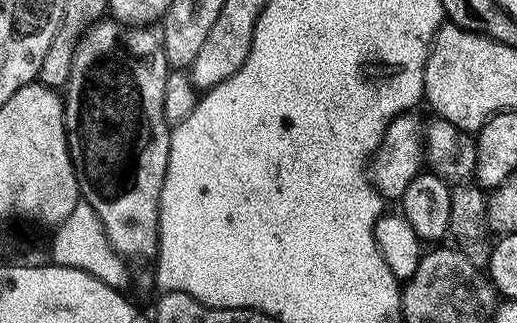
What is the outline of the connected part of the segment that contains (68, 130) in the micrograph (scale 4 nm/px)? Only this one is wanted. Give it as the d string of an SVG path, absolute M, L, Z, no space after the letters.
M102 18L97 21L96 24L92 24L91 27L83 35L77 37L76 44L73 45L73 61L71 62L71 70L69 71L69 80L63 89L63 103L65 105L65 133L67 134L67 146L69 147L69 156L73 160L73 169L77 175L77 181L81 187L81 199L84 203L91 206L91 210L95 210L95 214L99 214L99 222L103 222L103 230L107 234L107 242L111 242L111 246L115 250L115 254L119 254L125 259L126 264L129 265L131 272L131 280L134 285L138 284L141 288L153 288L155 284L155 272L154 264L157 258L157 243L159 242L159 198L161 197L161 191L163 190L163 182L165 181L165 175L167 174L167 162L169 161L169 134L171 131L171 124L165 119L164 114L164 91L167 87L168 80L170 78L171 69L169 63L165 58L165 51L161 48L161 41L153 33L149 33L150 29L145 26L130 26L128 24L122 24L112 18Z

